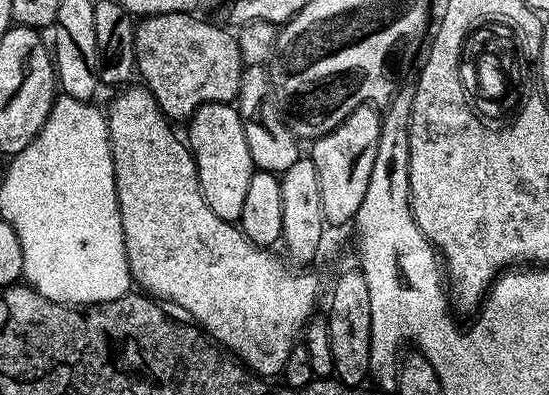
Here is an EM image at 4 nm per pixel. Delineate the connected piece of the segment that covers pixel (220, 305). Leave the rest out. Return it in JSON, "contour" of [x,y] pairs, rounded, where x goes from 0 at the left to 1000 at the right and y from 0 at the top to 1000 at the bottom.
{"contour":[[[253,220],[253,225],[237,223],[224,223],[217,233],[224,235],[202,261],[200,276],[197,273],[193,309],[200,324],[200,380],[208,395],[208,451],[211,453],[211,484],[215,486],[222,592],[230,608],[230,653],[233,656],[233,676],[237,678],[242,719],[260,744],[271,747],[290,765],[304,767],[302,762],[311,762],[313,770],[326,772],[341,792],[337,800],[359,830],[366,833],[377,856],[388,858],[406,886],[417,889],[428,906],[439,909],[457,944],[479,959],[499,959],[505,944],[508,952],[519,937],[528,894],[545,871],[561,815],[574,800],[572,770],[579,762],[579,701],[572,691],[541,691],[536,684],[541,678],[534,668],[523,666],[512,648],[506,653],[499,635],[494,635],[490,628],[461,620],[441,592],[439,577],[428,562],[401,554],[401,544],[393,544],[393,534],[386,534],[386,524],[379,524],[379,514],[368,501],[368,476],[361,461],[361,435],[353,420],[353,392],[342,375],[341,359],[333,349],[330,357],[317,339],[319,319],[310,299],[295,289],[284,251],[275,241],[271,225],[264,220]]]}

